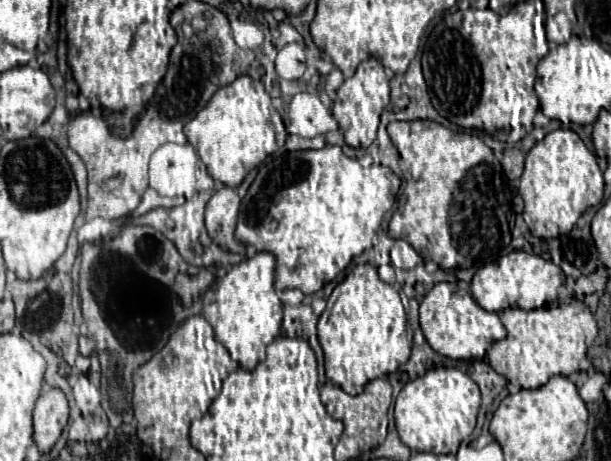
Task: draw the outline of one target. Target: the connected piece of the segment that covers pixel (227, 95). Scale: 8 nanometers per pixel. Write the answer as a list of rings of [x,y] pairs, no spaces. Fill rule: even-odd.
[[[244,75],[234,83],[218,89],[204,109],[184,125],[188,143],[196,147],[208,173],[222,181],[226,187],[236,187],[256,165],[260,165],[270,153],[282,148],[287,132],[279,112],[274,111],[270,95],[260,81]]]

